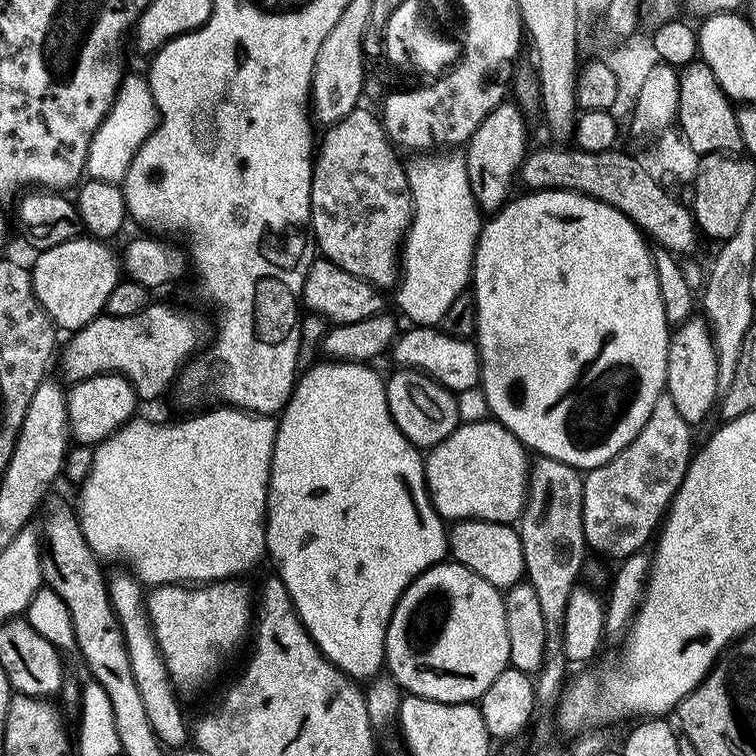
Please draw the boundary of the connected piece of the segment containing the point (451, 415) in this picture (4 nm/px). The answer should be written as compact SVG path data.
M396 370L392 377L387 377L386 391L388 393L388 409L392 420L398 426L398 430L411 444L420 450L431 450L437 444L441 444L454 429L461 423L462 417L457 404L457 397L433 380L429 375L417 370Z

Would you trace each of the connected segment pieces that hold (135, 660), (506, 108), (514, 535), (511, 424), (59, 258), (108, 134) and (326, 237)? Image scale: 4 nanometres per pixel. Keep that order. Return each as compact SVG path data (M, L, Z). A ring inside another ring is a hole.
M116 596L114 600L116 614L120 618L120 626L124 629L124 641L128 643L130 662L134 670L134 682L138 682L138 692L142 697L142 704L145 707L146 716L154 727L154 732L161 744L169 749L180 747L188 738L190 732L186 730L184 716L175 685L164 665L160 649L156 647L156 639L152 634L152 627L148 622L145 609L132 596Z
M502 102L478 126L472 139L467 141L466 163L469 185L481 209L496 210L509 199L508 183L512 175L521 171L526 159L524 147L528 144L528 128L524 125L524 116L515 103ZM516 108L518 109L516 109Z
M462 520L451 525L448 550L457 564L474 570L495 588L507 590L525 579L523 546L517 529L512 524L498 524L495 520Z
M532 190L527 193L529 196L520 196L509 199L495 213L496 216L492 221L485 223L479 236L479 244L475 250L475 264L472 266L471 287L476 287L474 291L475 303L475 331L474 340L479 347L480 355L480 381L479 387L483 389L485 402L488 404L488 412L494 417L495 423L500 424L507 432L513 432L516 439L524 445L525 449L532 448L541 457L548 457L557 460L560 463L568 464L577 470L591 470L600 468L607 464L609 460L615 458L623 448L630 446L630 442L634 442L634 438L642 430L642 426L646 426L646 422L650 418L650 414L654 410L654 406L662 399L666 392L668 383L668 345L670 343L670 325L666 318L666 310L662 306L662 294L660 293L660 283L658 282L658 274L656 273L656 261L653 253L648 253L649 241L646 239L645 233L636 227L636 223L629 218L624 212L620 212L614 206L610 206L601 200L595 200L592 196L586 196L583 192L573 192L571 190Z
M81 234L35 257L36 265L30 268L32 289L57 329L82 329L104 312L106 298L110 298L118 279L118 256L108 244L111 243Z
M125 75L120 81L116 101L108 111L108 117L98 126L91 142L88 143L87 175L93 180L120 184L134 154L140 149L145 138L156 129L157 123L156 103L145 77Z
M357 106L354 111L338 120L318 146L313 161L311 180L310 232L319 253L335 262L347 273L360 277L377 288L397 283L398 270L390 261L395 258L401 242L411 224L413 207L408 193L407 169L392 150L392 144L379 118L365 106Z

